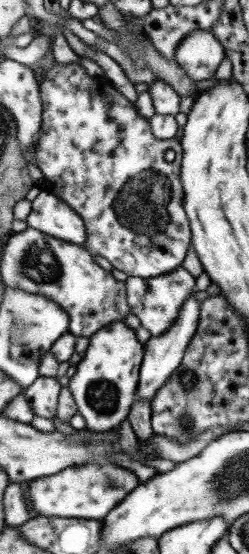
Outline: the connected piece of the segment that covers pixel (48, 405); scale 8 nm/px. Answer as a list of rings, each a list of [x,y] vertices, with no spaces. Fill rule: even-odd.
[[[39,376],[22,393],[35,416],[52,419],[61,385],[56,378]]]

